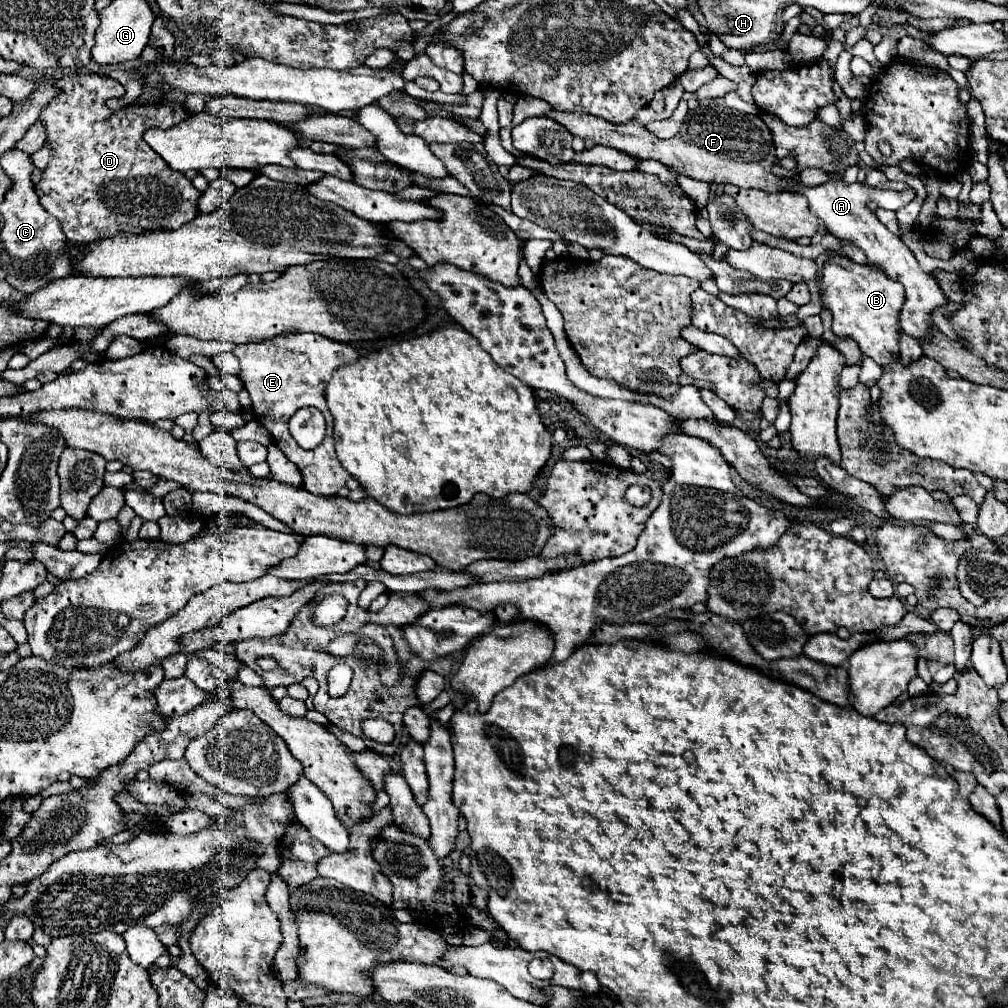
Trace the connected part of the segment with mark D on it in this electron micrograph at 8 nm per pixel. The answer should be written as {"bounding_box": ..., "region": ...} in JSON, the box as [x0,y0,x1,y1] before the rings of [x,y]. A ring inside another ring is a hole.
{"bounding_box":[36,74,200,244],"region":[[[96,74],[62,76],[56,80],[56,88],[60,88],[60,94],[42,108],[38,118],[38,122],[42,122],[46,128],[46,144],[52,146],[52,158],[42,170],[42,178],[36,184],[36,194],[46,212],[62,222],[68,242],[86,244],[112,238],[118,232],[142,234],[146,230],[178,230],[198,216],[200,192],[184,174],[170,170],[144,142],[146,130],[168,130],[188,120],[190,112],[184,106],[170,106],[164,100],[156,100],[154,104],[128,104],[114,112],[106,106],[106,100],[112,96],[122,98],[124,88],[118,80]]]}

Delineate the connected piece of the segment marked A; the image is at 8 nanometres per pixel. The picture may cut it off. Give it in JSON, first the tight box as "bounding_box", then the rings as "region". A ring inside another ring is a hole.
{"bounding_box":[798,180,948,342],"region":[[[830,180],[830,182],[826,182],[826,186],[818,186],[818,188],[798,186],[798,192],[808,198],[810,212],[826,222],[826,228],[830,234],[834,234],[836,238],[850,240],[856,246],[860,246],[866,252],[866,262],[870,266],[878,268],[890,280],[896,280],[906,288],[906,304],[900,312],[902,332],[916,338],[916,340],[930,342],[930,328],[934,326],[932,312],[936,308],[944,306],[948,300],[946,300],[944,292],[940,290],[938,282],[920,268],[914,254],[902,244],[901,238],[889,232],[876,218],[876,214],[866,208],[868,200],[876,200],[876,204],[882,208],[902,208],[916,197],[915,191],[911,188],[902,191],[878,190],[878,188],[864,186],[860,182],[844,184],[842,180],[838,180],[838,182]]]}

